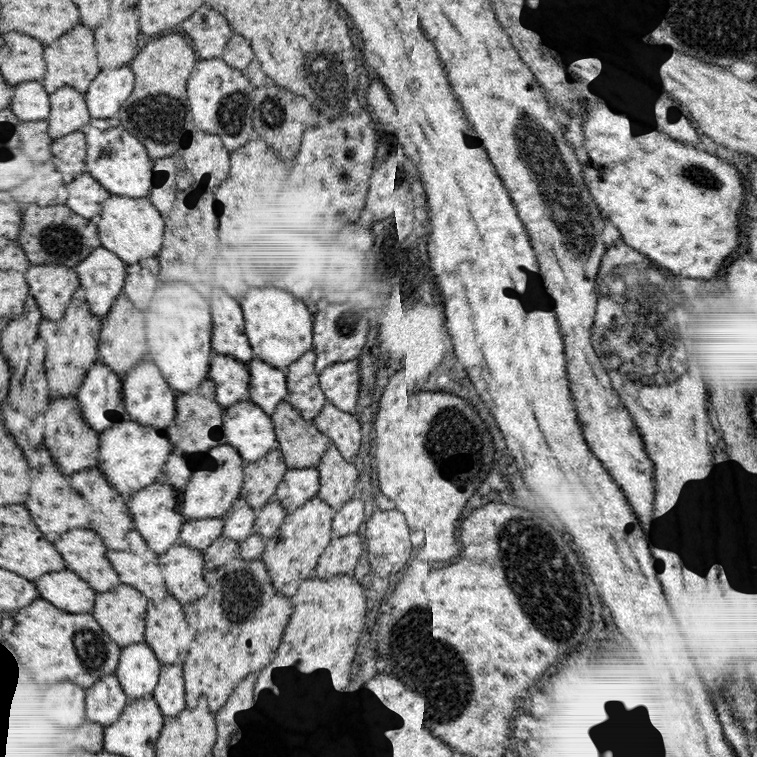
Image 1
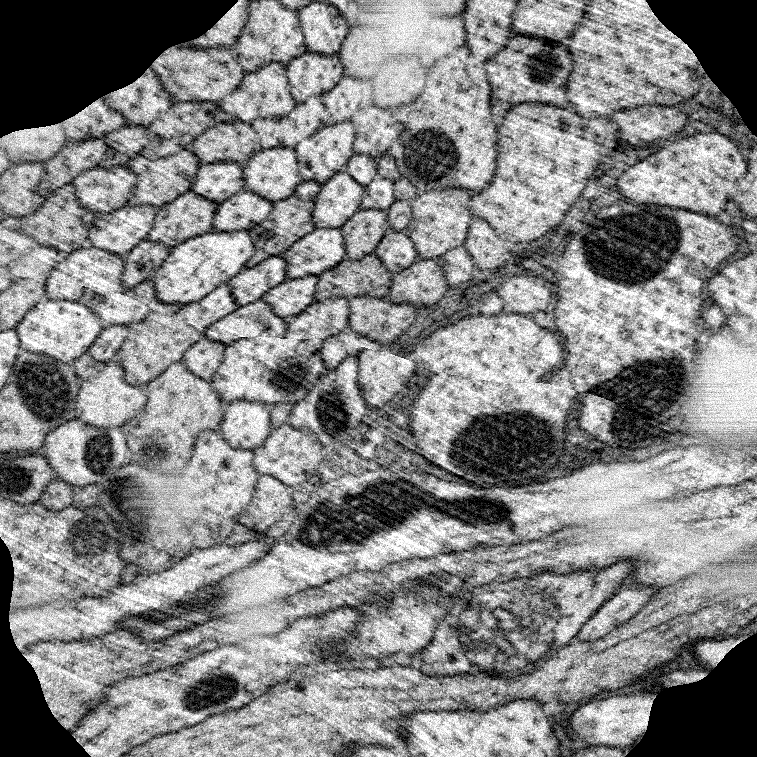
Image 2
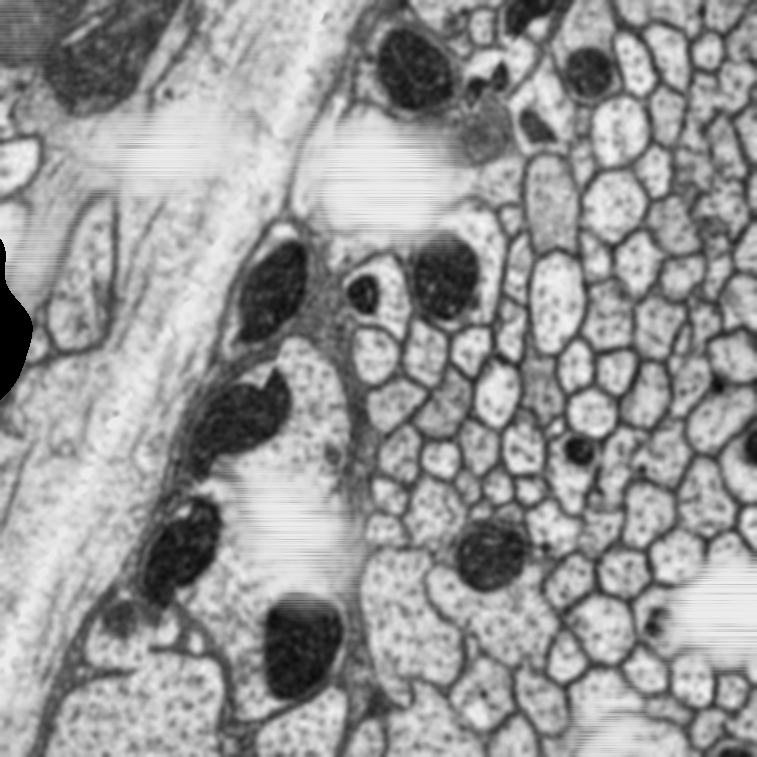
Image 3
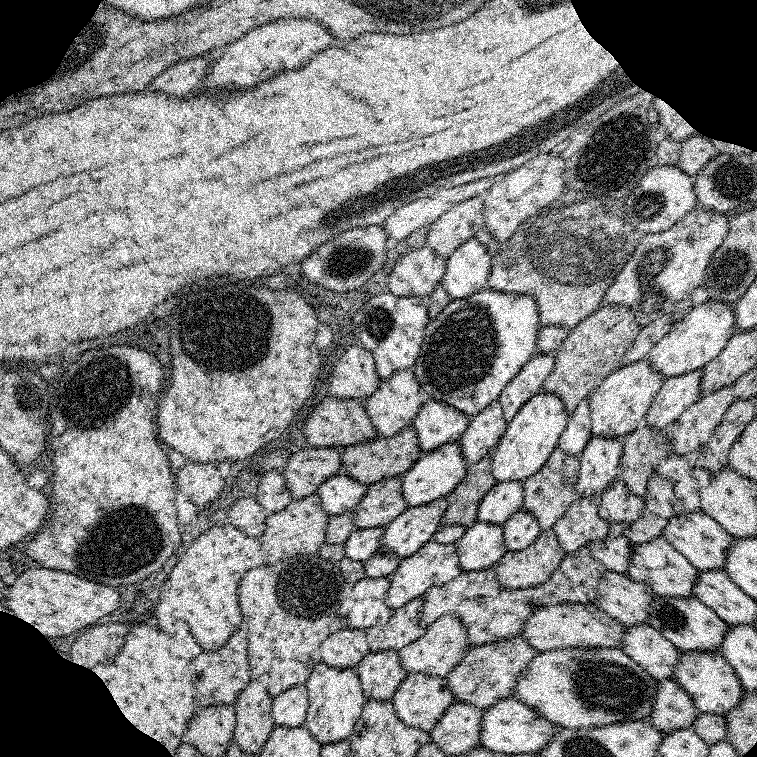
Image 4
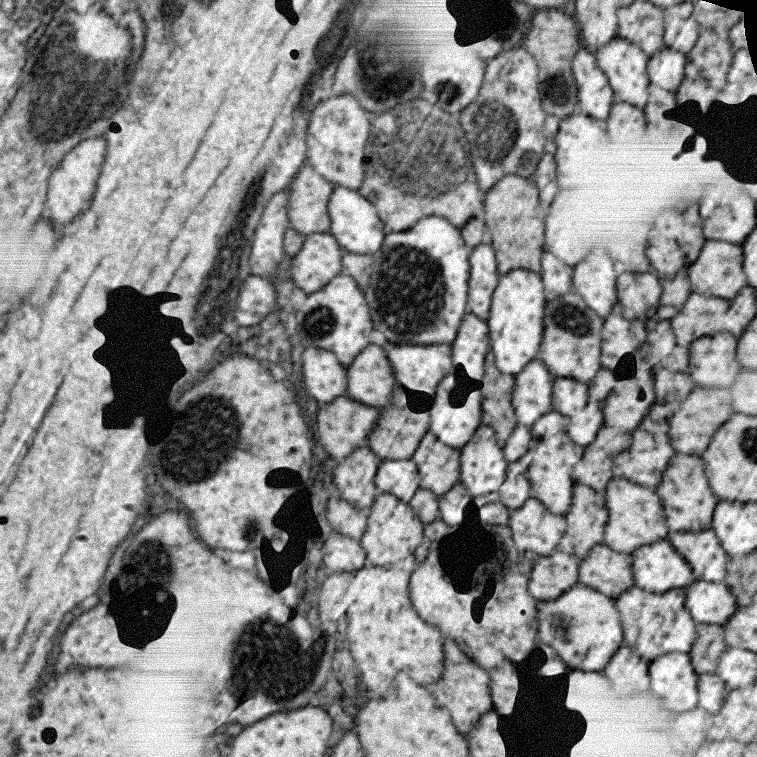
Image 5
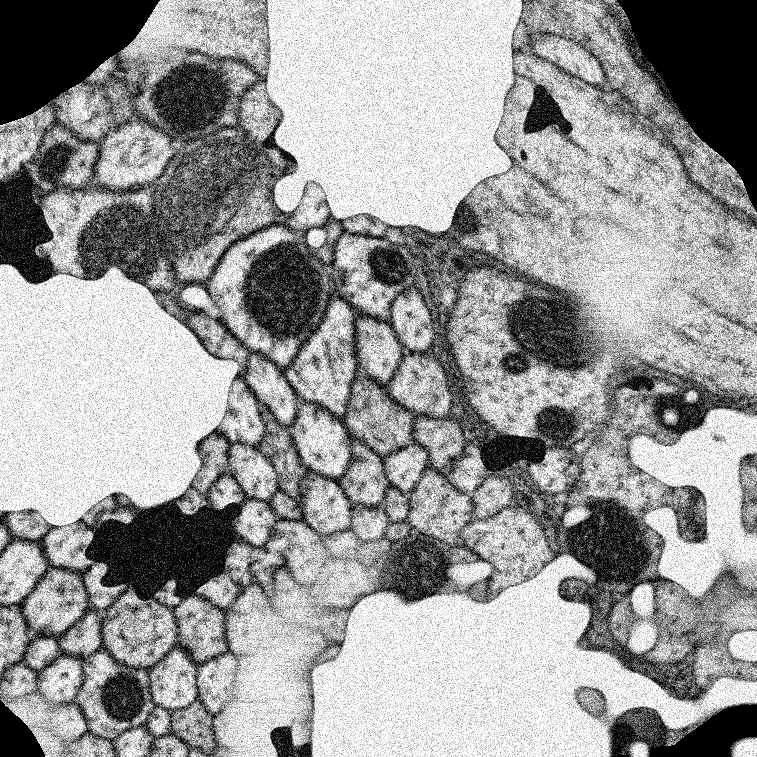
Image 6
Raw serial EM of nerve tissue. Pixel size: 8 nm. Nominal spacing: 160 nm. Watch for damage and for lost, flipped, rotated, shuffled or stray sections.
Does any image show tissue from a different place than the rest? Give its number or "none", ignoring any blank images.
none

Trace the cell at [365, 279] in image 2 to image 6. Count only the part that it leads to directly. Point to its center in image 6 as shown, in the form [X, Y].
[372, 415]

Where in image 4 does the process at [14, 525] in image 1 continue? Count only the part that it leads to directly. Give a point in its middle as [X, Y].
[482, 679]

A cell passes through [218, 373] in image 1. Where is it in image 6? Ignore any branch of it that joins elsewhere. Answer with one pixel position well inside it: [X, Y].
[264, 382]

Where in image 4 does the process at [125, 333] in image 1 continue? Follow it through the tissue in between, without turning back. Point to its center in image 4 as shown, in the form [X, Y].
[548, 496]

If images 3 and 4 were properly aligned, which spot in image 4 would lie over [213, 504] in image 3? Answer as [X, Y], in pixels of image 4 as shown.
[145, 390]

